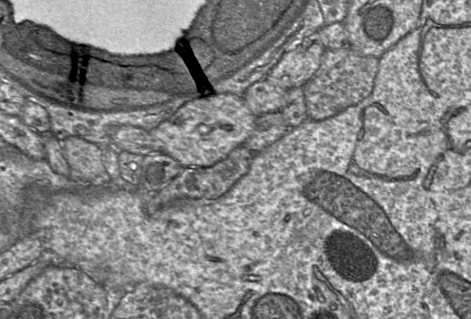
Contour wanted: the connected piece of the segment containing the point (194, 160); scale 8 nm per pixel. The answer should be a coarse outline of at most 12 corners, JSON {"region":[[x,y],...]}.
{"region":[[243,96],[190,99],[149,133],[182,167],[224,160],[254,131]]}

